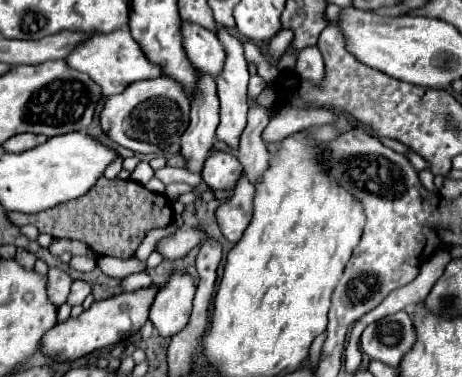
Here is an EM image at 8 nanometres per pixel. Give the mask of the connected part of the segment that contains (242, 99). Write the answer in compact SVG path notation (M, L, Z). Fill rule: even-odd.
M217 26L217 38L225 48L225 66L221 70L221 74L215 78L217 82L217 94L221 100L221 124L217 126L217 140L227 142L233 150L239 148L239 136L247 124L247 82L249 82L249 70L247 70L247 60L243 56L243 42L233 36L227 28Z

